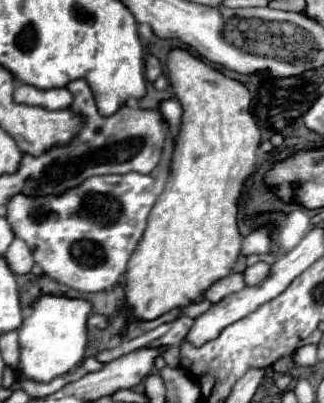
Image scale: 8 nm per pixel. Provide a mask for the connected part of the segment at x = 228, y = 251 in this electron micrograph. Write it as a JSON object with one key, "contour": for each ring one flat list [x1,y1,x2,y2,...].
{"contour":[[171,50,167,58,169,80,177,100,183,106,183,126,171,156,171,172,159,194,147,222,147,230,129,260,125,274,125,306,133,312,133,320,153,320,171,308,189,306,203,298,203,292,219,278,227,276,239,258,243,236,237,226,239,198,245,180,255,172,255,154,261,144,259,128,249,112,251,96,245,84,223,76,187,50]]}

